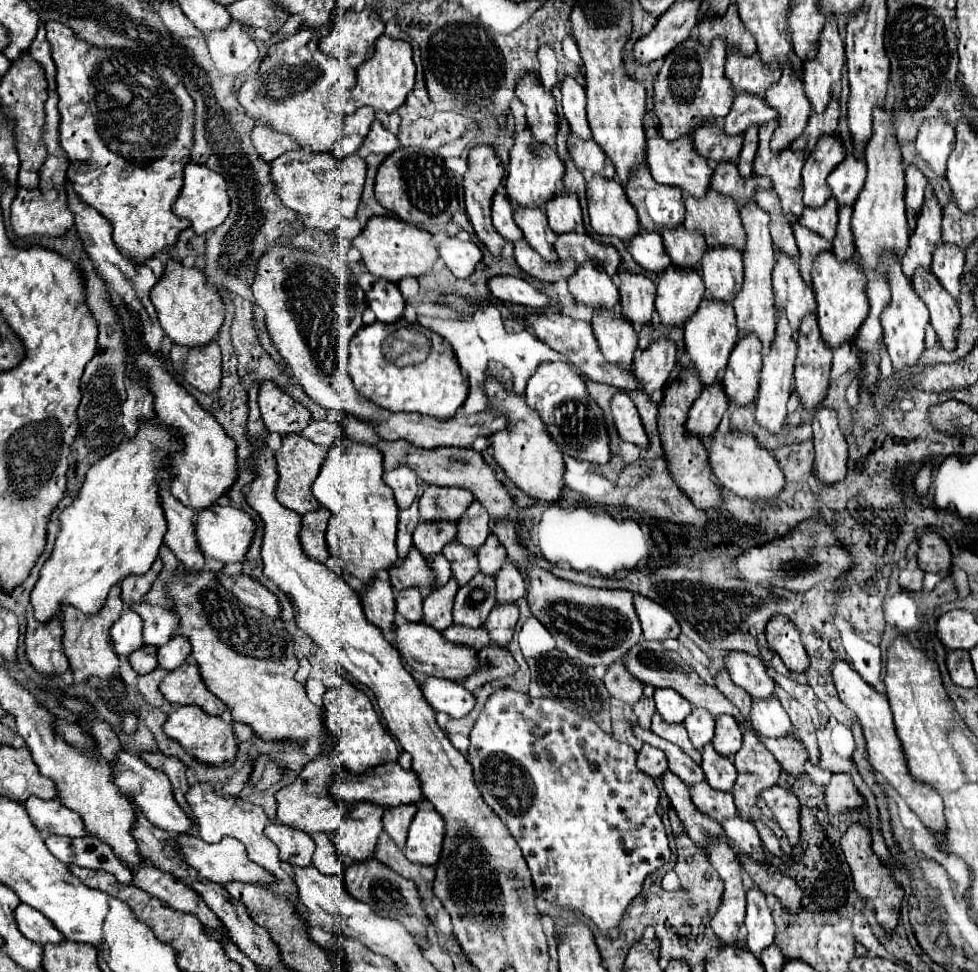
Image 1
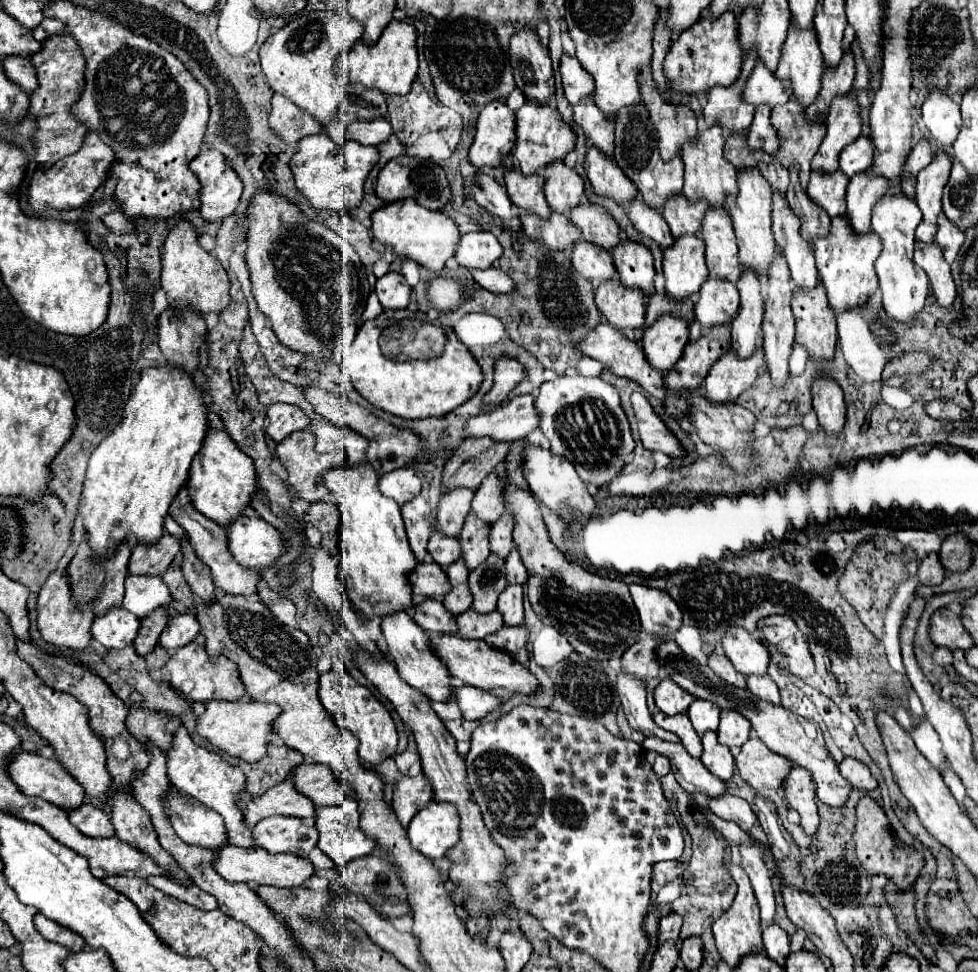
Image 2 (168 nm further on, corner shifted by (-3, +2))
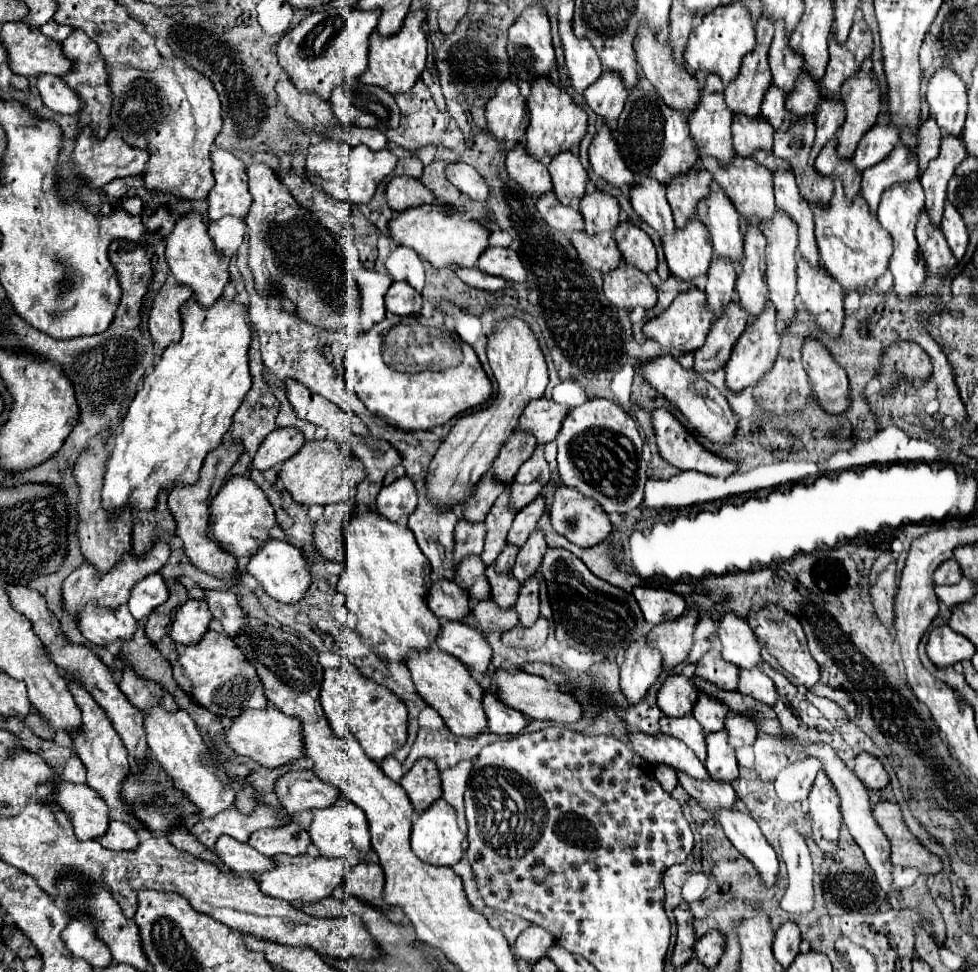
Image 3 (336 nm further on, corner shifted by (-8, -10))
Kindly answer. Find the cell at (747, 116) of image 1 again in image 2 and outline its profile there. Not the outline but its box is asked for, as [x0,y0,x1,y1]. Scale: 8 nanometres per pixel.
[745,62,791,106]

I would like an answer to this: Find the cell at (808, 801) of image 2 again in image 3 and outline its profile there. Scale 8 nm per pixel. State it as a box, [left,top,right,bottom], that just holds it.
[808,772,842,842]

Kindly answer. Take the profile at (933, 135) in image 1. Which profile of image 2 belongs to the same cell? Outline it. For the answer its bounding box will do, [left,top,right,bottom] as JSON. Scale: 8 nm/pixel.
[923,88,961,148]

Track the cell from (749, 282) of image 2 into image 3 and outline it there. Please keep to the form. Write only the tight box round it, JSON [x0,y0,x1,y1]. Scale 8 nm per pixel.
[736,222,768,318]

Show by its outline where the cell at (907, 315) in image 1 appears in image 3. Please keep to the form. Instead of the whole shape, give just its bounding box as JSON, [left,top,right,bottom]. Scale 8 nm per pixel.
[876,180,926,300]

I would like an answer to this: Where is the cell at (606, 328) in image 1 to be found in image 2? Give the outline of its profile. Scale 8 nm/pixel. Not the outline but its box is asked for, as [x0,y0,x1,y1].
[595,280,645,328]

